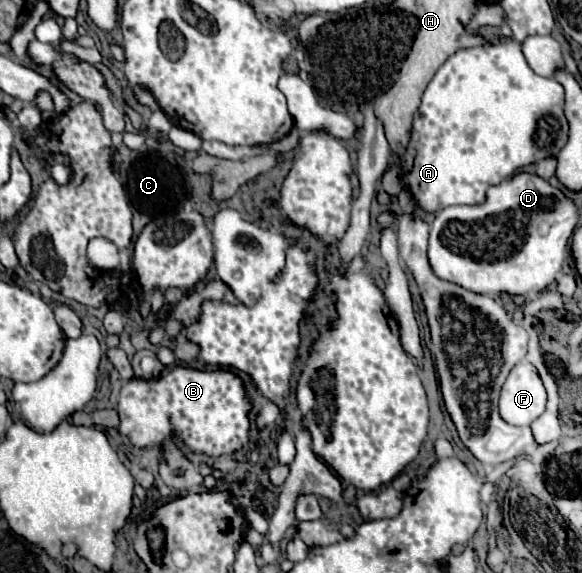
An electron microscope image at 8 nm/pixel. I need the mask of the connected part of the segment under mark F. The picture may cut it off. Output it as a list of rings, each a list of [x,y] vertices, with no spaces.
[[[527,360],[519,362],[501,388],[501,418],[513,426],[529,426],[545,412],[545,404],[547,392],[537,368]]]

